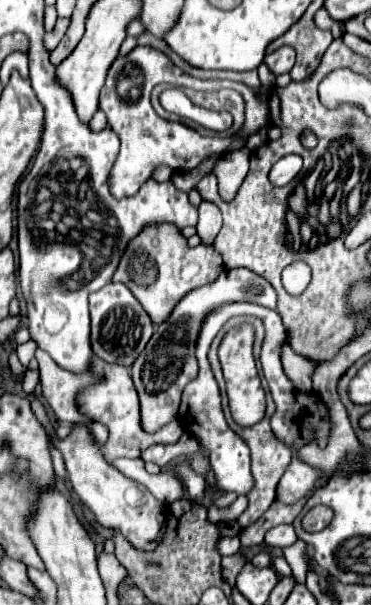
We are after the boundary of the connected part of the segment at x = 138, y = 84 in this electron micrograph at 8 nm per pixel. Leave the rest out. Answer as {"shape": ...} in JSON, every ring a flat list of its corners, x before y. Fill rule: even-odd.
{"shape":[[136,46,130,54,118,56,106,76,106,84,100,92,100,110,108,118,108,128,114,130,120,138,120,154,110,170,108,176,108,188,114,198,126,198,140,190,140,186,152,176,152,170,160,164,170,166,174,172,190,172,200,162,208,160,212,154,224,156,228,152,236,152,244,146,246,138,264,128,270,122,270,110,268,110,268,90,250,90,250,86,244,86,240,82,230,80,198,80,190,74,182,72,178,66,166,58,156,48,150,46],[156,84,172,84,172,86,190,86,198,90,218,90,218,88,232,88,238,90,246,100,246,122,240,128,236,136,228,138,202,138,196,134,196,130,186,128,178,122,166,122,162,120,152,104,150,104,150,92]]}

